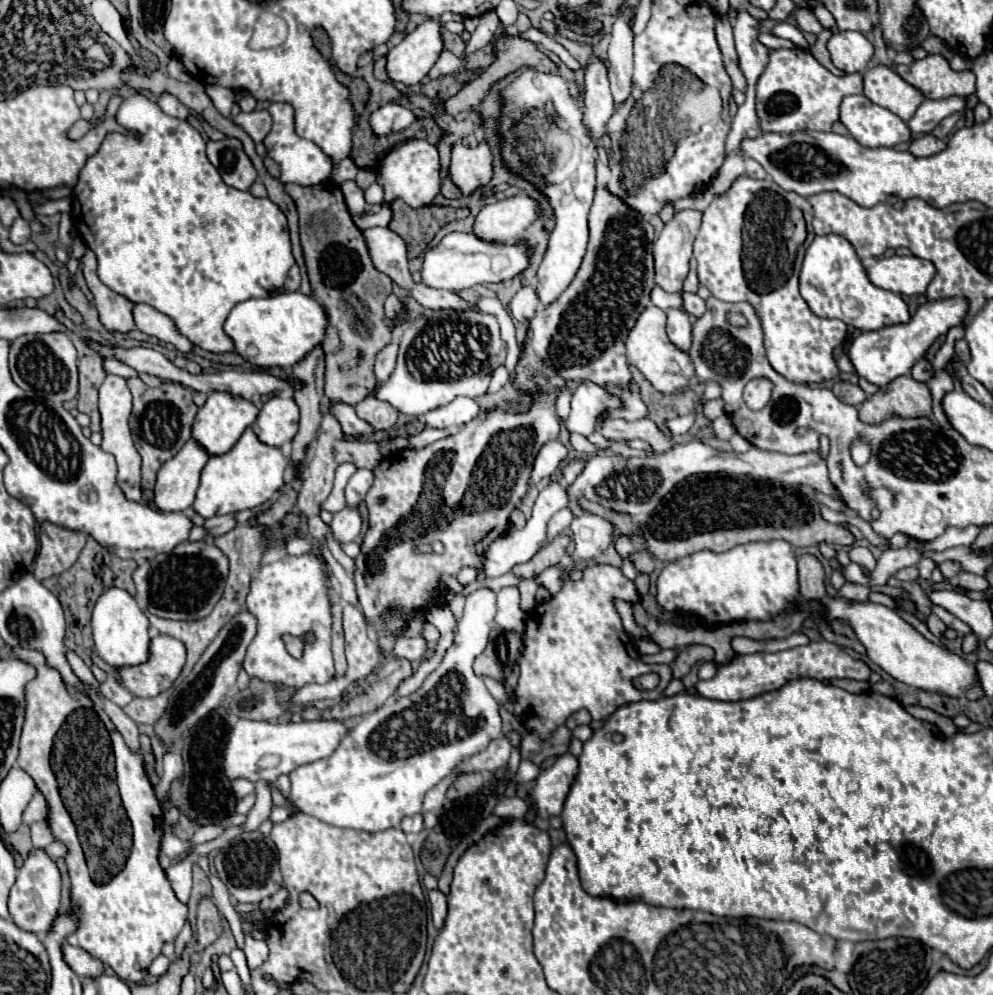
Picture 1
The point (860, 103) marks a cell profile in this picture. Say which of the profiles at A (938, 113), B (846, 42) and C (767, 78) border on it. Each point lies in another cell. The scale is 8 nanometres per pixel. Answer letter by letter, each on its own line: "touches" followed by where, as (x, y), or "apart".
A: touches (909, 129)
B: apart
C: touches (844, 98)

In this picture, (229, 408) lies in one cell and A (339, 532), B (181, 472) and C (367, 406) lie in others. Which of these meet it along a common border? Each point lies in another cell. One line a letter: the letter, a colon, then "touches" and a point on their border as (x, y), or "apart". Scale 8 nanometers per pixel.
A: apart
B: touches (201, 445)
C: apart

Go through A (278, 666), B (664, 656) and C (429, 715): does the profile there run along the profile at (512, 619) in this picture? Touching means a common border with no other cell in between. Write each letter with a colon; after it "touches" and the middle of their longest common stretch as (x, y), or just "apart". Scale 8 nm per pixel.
A: apart
B: apart
C: touches (496, 608)

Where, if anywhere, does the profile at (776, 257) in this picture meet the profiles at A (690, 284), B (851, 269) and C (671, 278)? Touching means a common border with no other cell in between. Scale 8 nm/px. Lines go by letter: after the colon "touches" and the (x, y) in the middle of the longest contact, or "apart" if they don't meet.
A: touches (696, 269)
B: touches (809, 306)
C: touches (697, 234)

